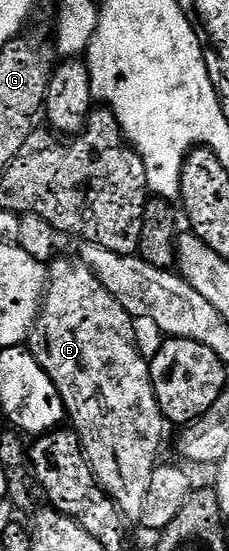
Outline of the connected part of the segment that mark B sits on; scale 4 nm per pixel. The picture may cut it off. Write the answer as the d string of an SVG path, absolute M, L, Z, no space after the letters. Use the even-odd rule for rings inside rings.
M53 258L50 263L40 314L36 316L36 326L30 336L30 350L61 394L71 430L80 439L100 488L116 502L125 520L139 521L142 505L146 505L146 492L150 490L150 477L158 466L156 454L160 451L160 438L166 428L152 388L152 368L136 344L137 324L128 311L118 305L102 281L98 281L79 258L60 258Z

